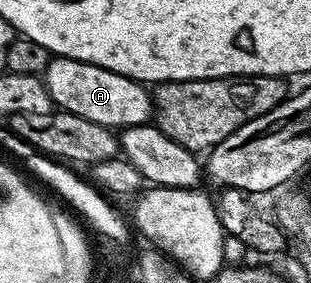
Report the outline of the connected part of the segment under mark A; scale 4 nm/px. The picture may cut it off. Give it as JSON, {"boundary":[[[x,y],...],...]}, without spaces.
{"boundary":[[[55,56],[47,65],[47,71],[41,75],[41,79],[58,109],[85,116],[85,120],[93,120],[93,124],[126,128],[146,126],[152,121],[153,98],[148,87],[117,72],[109,72],[97,64]]]}

